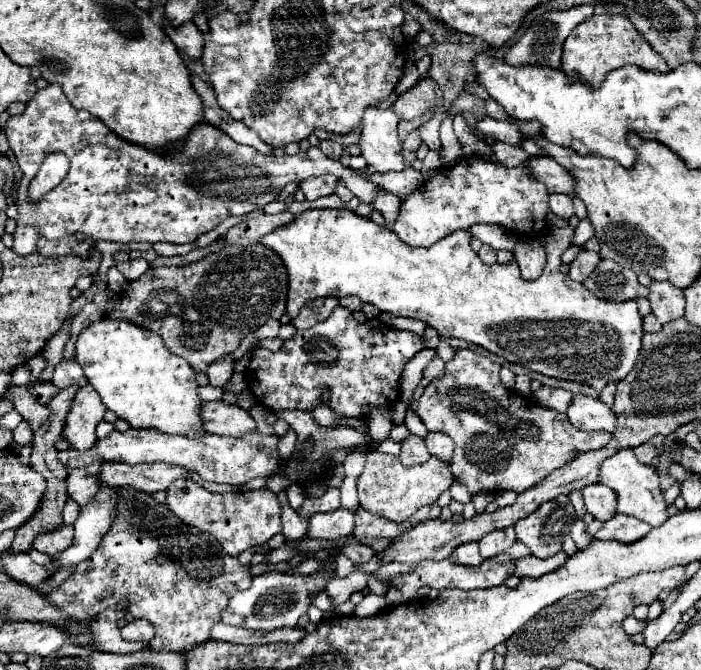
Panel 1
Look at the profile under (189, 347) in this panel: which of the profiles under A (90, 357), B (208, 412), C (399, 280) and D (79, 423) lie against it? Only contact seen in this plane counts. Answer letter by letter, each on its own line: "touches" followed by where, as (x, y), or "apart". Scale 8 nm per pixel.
A: touches (156, 335)
B: apart
C: touches (285, 268)
D: apart

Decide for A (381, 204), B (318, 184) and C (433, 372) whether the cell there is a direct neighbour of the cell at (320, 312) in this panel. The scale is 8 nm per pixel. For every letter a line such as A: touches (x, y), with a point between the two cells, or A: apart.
A: apart
B: apart
C: apart

